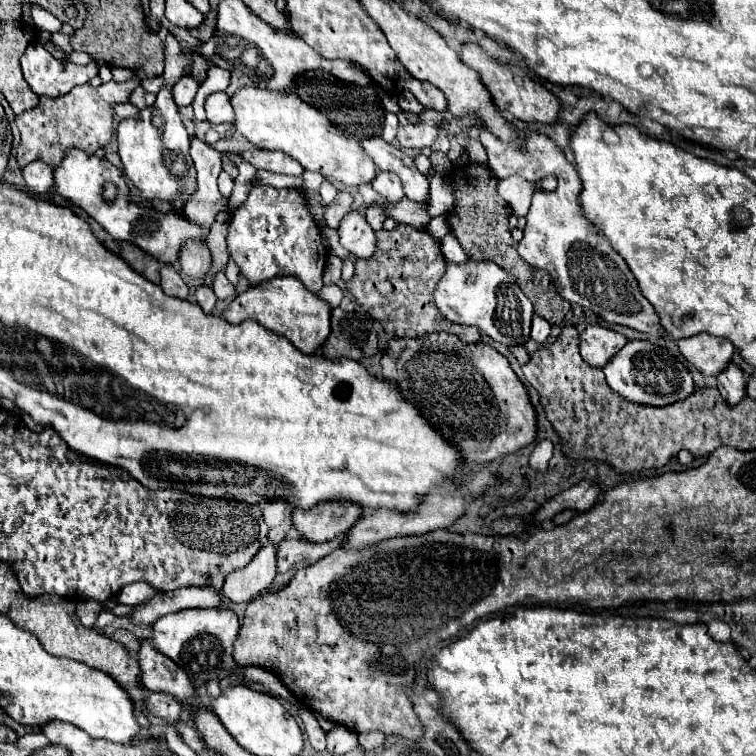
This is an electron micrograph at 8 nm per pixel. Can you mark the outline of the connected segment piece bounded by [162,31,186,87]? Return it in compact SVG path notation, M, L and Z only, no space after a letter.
M168 31L168 37L166 37L166 69L164 69L164 75L162 75L164 83L168 87L174 85L180 79L184 69L186 69L186 57L180 51L180 45L178 45L176 37Z

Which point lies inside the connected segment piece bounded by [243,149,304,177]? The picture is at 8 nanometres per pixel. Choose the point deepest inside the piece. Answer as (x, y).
(276, 161)

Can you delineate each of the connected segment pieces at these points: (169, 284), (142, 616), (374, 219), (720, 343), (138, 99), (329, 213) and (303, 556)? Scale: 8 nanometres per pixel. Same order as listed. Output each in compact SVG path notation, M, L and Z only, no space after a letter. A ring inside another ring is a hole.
M164 265L162 271L160 271L160 287L168 293L168 295L174 295L174 297L180 297L180 299L186 299L188 297L188 287L184 283L184 279L180 277L180 273L172 267L172 265Z
M190 585L184 589L174 589L160 593L158 599L152 599L150 603L136 605L136 611L130 615L136 623L154 623L160 617L184 609L210 609L210 607L220 607L224 601L224 593L214 589L212 585Z
M372 203L372 205L366 209L366 219L368 219L368 223L370 223L370 227L372 227L374 231L382 229L382 223L384 223L384 219L386 219L384 209L382 209L378 203Z
M710 333L682 339L678 341L678 347L680 353L706 375L716 375L722 367L728 365L734 353L734 345L730 345L728 339L714 337Z
M136 87L132 93L130 93L130 103L138 109L144 109L144 107L150 107L154 103L154 95L150 93L144 93L144 87Z
M340 191L336 195L336 199L326 207L326 215L324 215L326 217L326 225L330 229L338 229L342 219L352 211L352 203L354 203L352 195L348 191Z
M336 537L322 545L310 545L302 539L286 539L280 543L280 549L276 551L278 573L286 573L298 562L305 562L307 565L314 564L318 559L336 551L340 545L342 545L342 537Z

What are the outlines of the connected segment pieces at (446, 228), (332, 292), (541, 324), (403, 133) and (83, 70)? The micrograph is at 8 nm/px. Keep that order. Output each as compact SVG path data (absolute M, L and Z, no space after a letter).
M446 215L434 217L434 219L428 223L428 227L430 227L430 231L434 233L434 237L440 242L442 241L442 238L450 233L450 225L448 225L448 217L446 217Z
M324 285L322 291L318 293L320 299L324 299L326 303L330 303L332 307L338 307L342 297L344 297L344 291L338 287L338 285Z
M534 315L532 319L532 331L530 331L530 339L536 343L544 343L550 335L550 323L546 319L542 319L540 315Z
M424 111L420 115L420 119L422 121L418 125L412 125L408 119L400 117L400 126L396 137L400 147L424 149L436 141L438 123L442 121L442 115L438 115L434 111Z
M30 43L30 47L26 47L24 57L20 57L20 65L26 83L38 97L66 95L72 87L84 85L98 75L98 63L86 67L68 61L60 63L60 59L50 55L38 43Z

